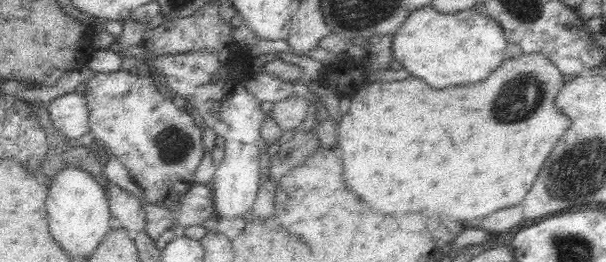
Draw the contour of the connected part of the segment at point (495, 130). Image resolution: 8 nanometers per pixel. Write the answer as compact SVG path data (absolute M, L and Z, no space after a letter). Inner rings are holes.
M521 54L516 58L505 59L497 70L482 83L472 85L472 89L466 87L450 87L442 91L430 89L426 83L414 76L408 76L404 81L390 81L390 83L368 83L365 84L358 92L350 98L350 108L342 115L336 127L338 132L338 149L344 165L344 181L350 187L352 193L356 193L362 201L366 201L374 211L392 215L392 213L426 213L428 217L434 215L446 215L452 221L463 225L470 224L472 220L488 217L500 209L520 205L525 195L530 191L532 185L538 177L538 173L548 158L548 155L554 150L556 143L565 135L570 128L571 120L563 115L554 106L555 98L558 96L560 89L565 85L567 78L564 78L558 68L540 54ZM518 113L518 122L504 119L506 115Z

